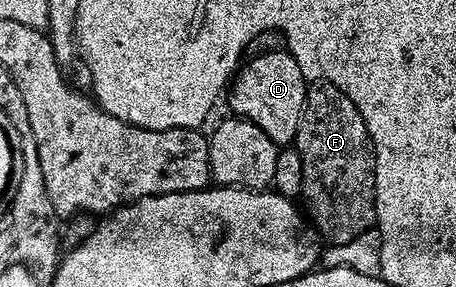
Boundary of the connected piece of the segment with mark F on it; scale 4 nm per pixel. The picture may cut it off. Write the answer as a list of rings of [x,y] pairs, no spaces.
[[[315,81],[307,88],[306,114],[302,117],[302,129],[298,133],[296,148],[304,163],[301,200],[306,201],[305,208],[308,210],[309,220],[323,238],[331,246],[344,245],[373,230],[375,225],[370,221],[370,217],[378,219],[378,192],[374,174],[378,160],[374,157],[374,141],[364,123],[364,115],[340,87],[327,81]]]

